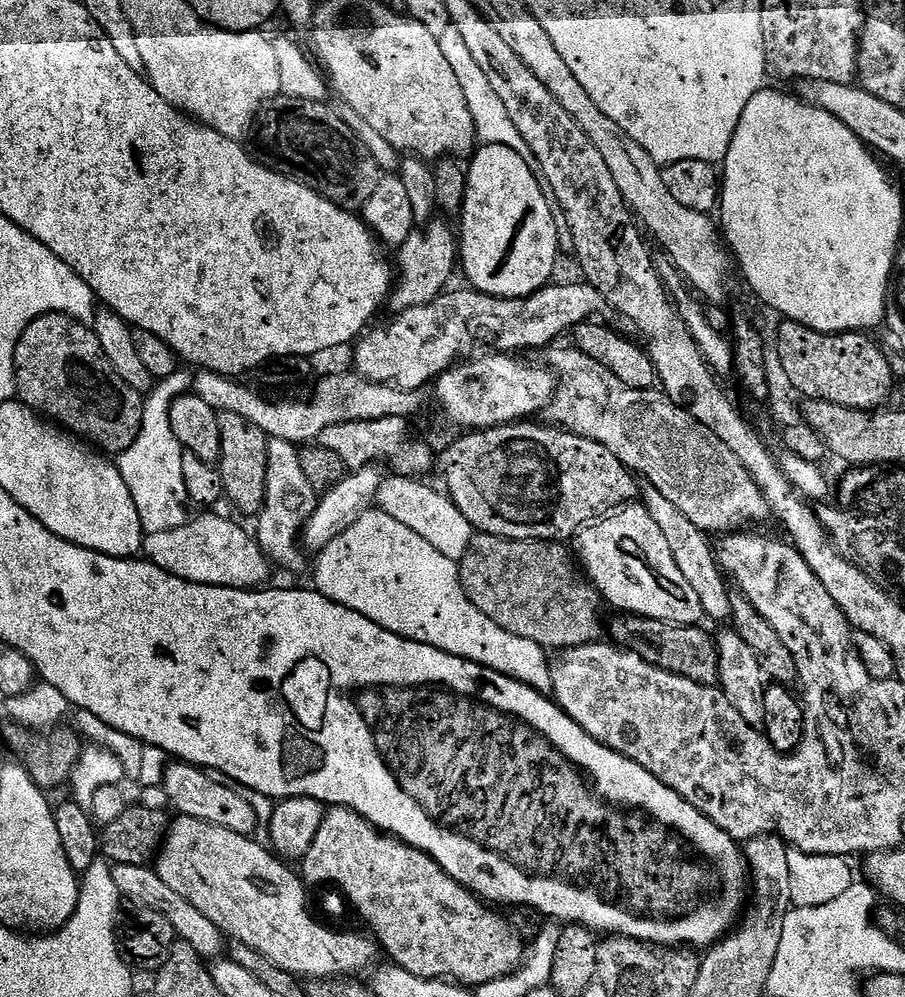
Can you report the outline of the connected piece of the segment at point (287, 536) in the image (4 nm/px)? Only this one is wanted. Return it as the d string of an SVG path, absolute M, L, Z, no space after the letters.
M269 439L268 465L264 467L264 504L254 520L254 539L269 561L276 563L277 560L282 567L289 568L292 572L303 566L305 553L298 547L298 541L304 525L317 506L317 501L317 492L302 474L297 445L285 440Z

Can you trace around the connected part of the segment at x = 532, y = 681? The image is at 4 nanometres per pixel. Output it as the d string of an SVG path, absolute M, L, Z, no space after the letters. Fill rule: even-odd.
M368 510L357 518L353 525L350 525L340 536L334 538L329 544L318 552L316 560L316 584L315 591L328 600L333 600L335 604L340 604L344 608L354 610L358 614L362 614L368 620L375 620L376 625L385 632L393 636L402 636L406 640L415 640L418 644L429 644L432 648L437 648L440 652L445 652L451 656L457 656L463 660L469 660L474 664L480 664L483 668L491 668L493 672L499 672L502 676L509 676L511 680L519 680L526 687L532 688L533 691L541 694L551 693L552 690L552 672L550 669L549 657L546 655L545 649L539 647L534 642L526 638L518 638L514 634L510 634L502 628L502 626L490 622L490 618L486 618L486 614L482 614L478 609L473 607L464 596L464 590L460 586L460 578L454 562L445 556L439 556L436 551L429 546L422 538L418 538L418 534L414 534L406 526L402 526L402 522L394 522L394 518L390 518L386 513L379 510Z

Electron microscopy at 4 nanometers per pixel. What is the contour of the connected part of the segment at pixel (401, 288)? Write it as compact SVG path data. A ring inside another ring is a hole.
M437 218L432 221L424 230L413 229L412 233L402 247L397 249L396 256L396 277L392 291L386 301L391 313L405 312L414 309L415 306L424 306L432 302L447 289L446 285L451 276L452 270L458 264L458 242L455 233L452 232L447 221Z

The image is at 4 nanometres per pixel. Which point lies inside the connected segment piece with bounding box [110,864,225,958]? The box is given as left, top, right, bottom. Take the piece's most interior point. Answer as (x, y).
(139, 884)

